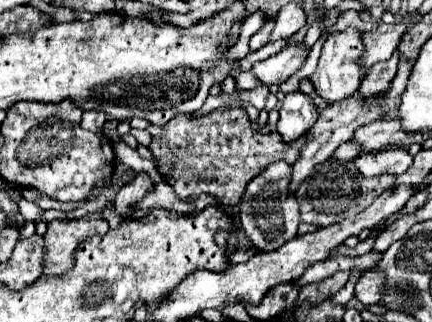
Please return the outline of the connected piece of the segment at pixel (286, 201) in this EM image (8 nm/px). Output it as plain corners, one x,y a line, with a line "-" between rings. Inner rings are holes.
286,161
270,163
258,177
254,177
248,187
246,195
238,205
238,221
244,229
246,237
258,247
260,251
272,251
290,241
300,223
300,211
294,193
290,193
290,173
292,167

